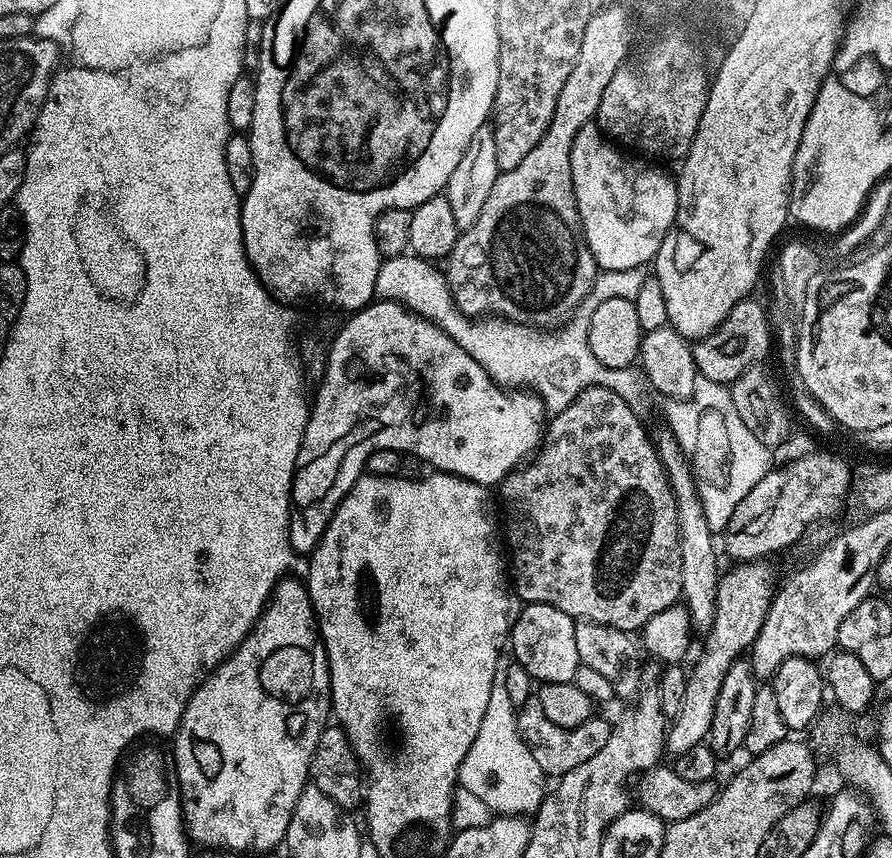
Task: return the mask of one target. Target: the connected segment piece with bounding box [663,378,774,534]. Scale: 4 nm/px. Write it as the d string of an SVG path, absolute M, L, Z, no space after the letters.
M697 379L694 398L669 400L663 406L668 419L667 431L676 437L692 465L710 530L714 534L723 533L734 510L738 510L738 502L742 502L773 467L773 453L750 434L749 427L738 418L729 389L718 382Z

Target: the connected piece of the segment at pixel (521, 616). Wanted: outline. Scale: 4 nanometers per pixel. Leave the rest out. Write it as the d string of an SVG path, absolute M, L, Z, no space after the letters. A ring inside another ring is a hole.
M524 604L519 609L516 621L512 623L512 635L510 637L510 652L514 655L515 663L520 664L533 681L540 684L550 682L572 683L574 674L580 668L578 658L578 646L574 643L574 630L577 621L568 616L562 610L558 610L549 604Z

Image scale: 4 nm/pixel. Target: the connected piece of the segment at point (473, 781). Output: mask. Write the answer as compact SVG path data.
M502 662L494 670L494 686L490 690L490 702L486 702L486 714L482 714L482 726L478 726L478 735L470 742L466 758L462 758L459 787L470 790L486 802L493 814L501 816L524 816L535 813L546 795L544 780L546 773L532 753L531 743L521 736L516 724L518 706L510 702L506 691L506 670L508 664Z

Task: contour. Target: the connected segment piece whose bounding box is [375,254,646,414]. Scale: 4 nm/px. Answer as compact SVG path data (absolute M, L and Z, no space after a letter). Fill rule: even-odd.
M411 254L384 260L378 270L375 299L398 302L403 308L417 312L439 326L446 335L454 338L454 342L458 342L458 346L462 346L462 350L466 350L466 354L470 354L470 358L474 358L474 362L478 362L478 366L482 366L482 370L486 370L486 374L490 374L494 383L508 390L535 392L545 409L552 414L566 410L586 389L599 384L606 390L614 390L618 398L629 402L636 402L640 391L646 388L641 373L635 367L602 366L602 362L598 362L590 351L588 341L594 310L598 310L606 298L635 300L646 279L644 268L601 271L592 284L590 294L578 305L571 319L555 330L544 331L491 314L483 318L464 315L448 288L447 275L436 268L439 267L433 261Z

